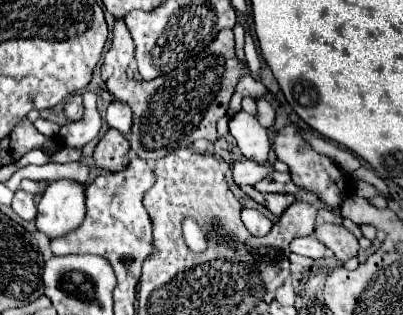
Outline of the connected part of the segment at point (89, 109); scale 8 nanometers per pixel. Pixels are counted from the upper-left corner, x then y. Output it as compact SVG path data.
M85 91L83 93L83 101L85 101L83 123L81 121L69 123L69 125L61 127L61 131L59 131L59 137L61 137L65 147L79 149L85 143L89 143L93 137L97 137L97 133L101 129L101 117L99 117L99 111L95 107L97 93L95 91Z

